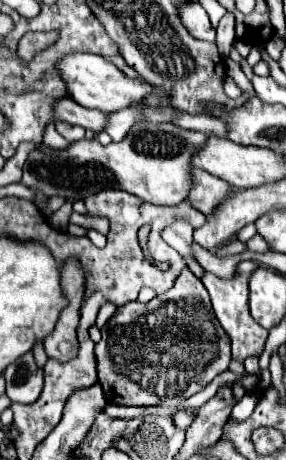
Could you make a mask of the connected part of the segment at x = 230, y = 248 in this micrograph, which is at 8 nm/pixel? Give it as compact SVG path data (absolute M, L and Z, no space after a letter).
M233 241L233 243L227 243L223 249L219 249L215 255L217 257L227 257L227 255L235 255L235 253L243 253L247 247L245 247L245 243L241 243L241 241Z

